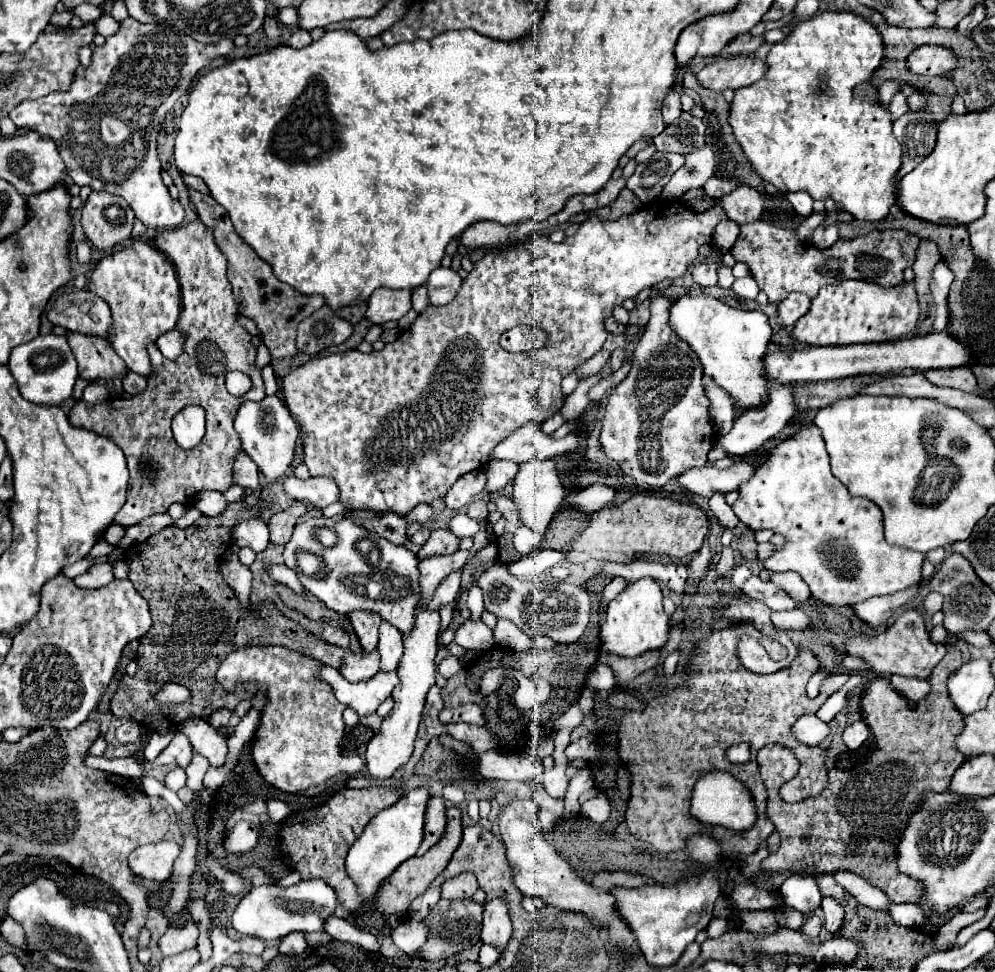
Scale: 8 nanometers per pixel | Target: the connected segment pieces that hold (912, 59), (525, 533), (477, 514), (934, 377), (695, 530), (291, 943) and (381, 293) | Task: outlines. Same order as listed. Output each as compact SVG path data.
M923 44L907 56L907 68L919 76L947 76L957 68L957 56L951 48Z
M519 520L519 526L513 534L513 546L515 546L517 552L521 552L523 556L529 556L529 554L533 554L535 550L541 548L541 540L543 540L541 534L537 534L529 526L525 526L523 520Z
M475 500L467 506L467 516L471 516L471 520L477 520L477 522L485 522L489 518L489 512L487 512L487 502L485 500Z
M959 366L959 368L949 368L949 370L929 370L927 378L929 382L937 386L955 388L961 392L979 392L975 374L971 372L969 366Z
M635 494L617 508L597 512L591 524L567 552L567 560L631 562L635 554L661 554L683 560L685 556L691 556L701 548L703 538L709 534L709 528L709 518L701 514L701 508L697 506L687 506L687 502L673 500L669 496Z
M293 932L291 936L285 936L283 940L279 940L281 954L295 956L295 954L301 954L305 948L307 948L307 942L305 942L305 934L301 934L301 932Z
M377 288L367 306L367 318L373 324L383 324L389 320L399 320L411 310L411 290Z

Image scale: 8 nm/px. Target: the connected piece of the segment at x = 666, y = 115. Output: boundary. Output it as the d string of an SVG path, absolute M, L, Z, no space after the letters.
M671 92L671 94L665 96L663 108L661 108L665 124L671 124L671 122L675 122L675 120L681 116L681 100L679 100L679 98L681 98L681 96L679 96L677 92Z

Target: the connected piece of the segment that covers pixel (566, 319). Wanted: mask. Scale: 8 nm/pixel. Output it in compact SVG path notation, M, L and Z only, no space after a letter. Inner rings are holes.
M715 200L715 206L705 210L705 212L693 212L687 206L679 202L655 202L649 206L643 206L641 210L621 216L617 220L603 220L599 216L591 216L581 224L575 236L565 238L563 242L555 244L547 236L533 236L527 242L503 248L503 250L493 250L487 252L475 268L467 274L467 278L461 284L461 290L457 296L445 304L445 306L429 306L423 310L417 320L411 324L407 332L403 332L395 342L385 344L381 352L371 352L363 354L359 350L347 350L343 354L329 354L329 356L315 356L301 368L293 370L283 378L283 398L285 404L291 412L291 416L299 424L299 432L303 438L303 454L305 454L305 464L311 472L311 476L327 476L333 478L335 484L339 486L339 502L347 510L369 510L369 512L395 512L395 514L407 514L411 512L417 504L421 502L433 502L437 498L443 498L449 488L457 482L467 472L473 472L477 468L483 468L491 460L491 452L495 446L505 440L509 434L513 434L517 428L525 426L527 422L543 422L549 416L553 416L561 406L563 406L563 392L561 392L561 380L573 372L579 364L583 364L587 358L595 356L605 338L607 330L603 328L603 320L611 314L615 304L621 304L623 298L635 298L643 288L651 288L653 284L665 280L665 278L681 278L699 258L699 248L703 244L709 244L713 240L713 230L719 222L727 220L727 214L719 208L719 200ZM513 326L531 326L531 328L541 328L549 334L549 342L525 354L519 358L519 354L509 354L501 350L499 346L499 336L507 332Z

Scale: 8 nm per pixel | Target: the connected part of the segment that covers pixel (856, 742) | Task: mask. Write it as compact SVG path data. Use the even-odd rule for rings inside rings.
M857 720L843 730L843 742L847 744L849 750L861 748L867 738L869 738L869 726L863 720Z

